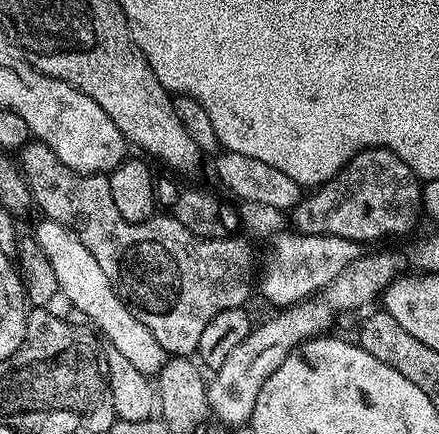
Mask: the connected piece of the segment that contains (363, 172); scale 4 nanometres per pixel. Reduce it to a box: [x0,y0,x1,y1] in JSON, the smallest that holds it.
[290,146,423,236]

